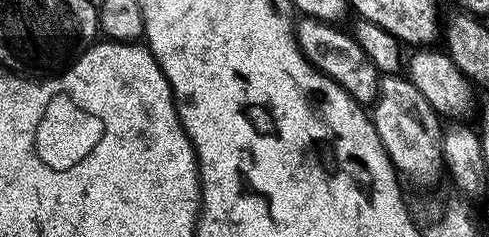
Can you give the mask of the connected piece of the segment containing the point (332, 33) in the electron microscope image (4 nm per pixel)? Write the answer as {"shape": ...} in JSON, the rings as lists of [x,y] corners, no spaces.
{"shape":[[[303,16],[296,24],[296,41],[309,63],[324,75],[331,77],[336,84],[342,85],[361,106],[370,107],[375,104],[381,72],[370,61],[370,57],[362,52],[362,47],[358,45],[355,36],[338,30],[333,24]]]}

